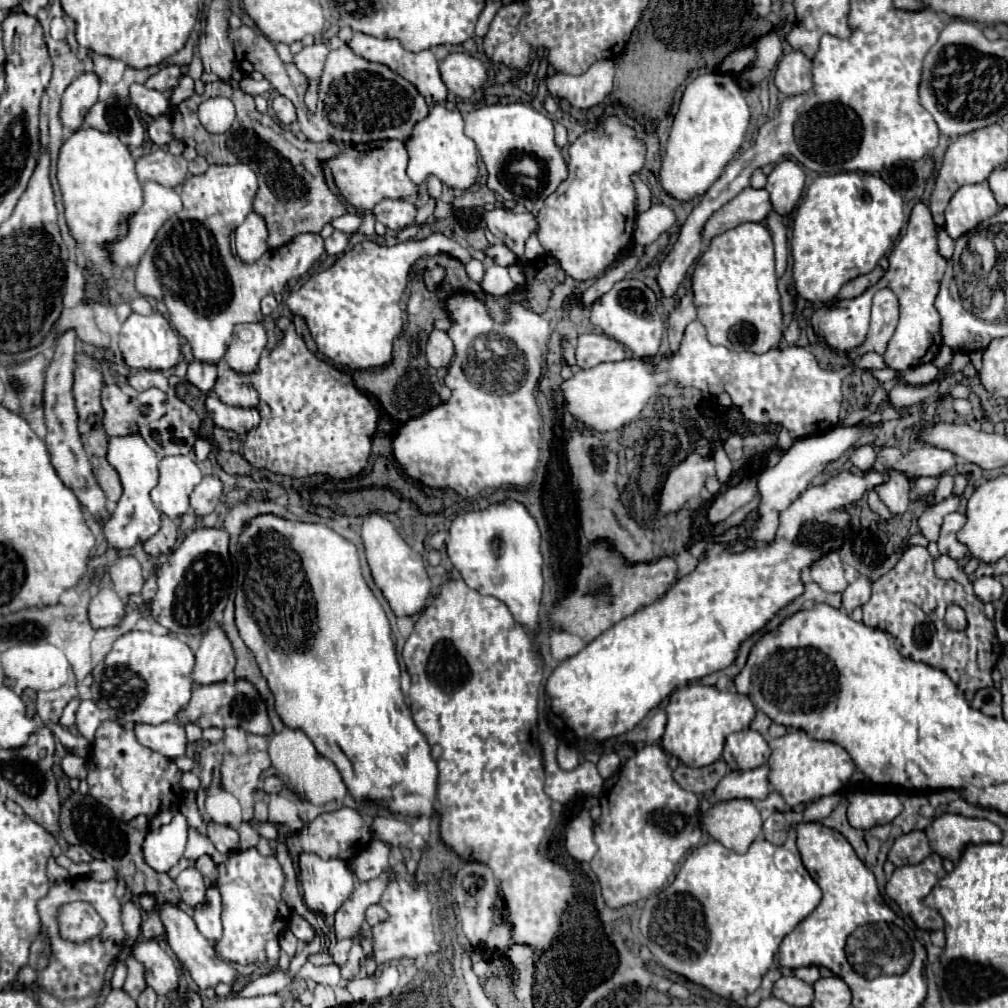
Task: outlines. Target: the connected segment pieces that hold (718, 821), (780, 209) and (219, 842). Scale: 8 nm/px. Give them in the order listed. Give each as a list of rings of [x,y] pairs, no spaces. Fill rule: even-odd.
[[[729,800],[717,802],[703,816],[703,828],[725,848],[743,854],[761,834],[763,820],[751,800]]]
[[[787,160],[787,162],[777,164],[775,170],[767,178],[769,180],[767,180],[765,190],[769,192],[771,206],[779,216],[785,218],[795,208],[795,204],[803,192],[805,174],[799,168],[799,164]]]
[[[211,822],[211,824],[207,824],[207,838],[223,854],[239,850],[239,834],[233,828],[227,828],[227,826]]]

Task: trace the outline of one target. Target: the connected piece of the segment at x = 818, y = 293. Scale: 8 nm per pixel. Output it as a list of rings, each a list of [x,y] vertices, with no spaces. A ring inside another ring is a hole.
[[[843,172],[815,178],[805,190],[803,202],[797,208],[793,220],[791,254],[793,254],[793,282],[797,294],[807,298],[809,302],[833,300],[843,284],[861,274],[869,274],[879,264],[879,260],[893,248],[895,240],[901,234],[903,224],[905,214],[901,196],[895,194],[877,174]]]

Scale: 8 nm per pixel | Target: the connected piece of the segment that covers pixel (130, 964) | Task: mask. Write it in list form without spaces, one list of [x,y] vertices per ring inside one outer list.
[[[129,954],[127,960],[127,978],[125,978],[125,984],[123,984],[123,990],[131,996],[131,998],[137,998],[143,988],[145,988],[145,978],[143,978],[143,966]]]

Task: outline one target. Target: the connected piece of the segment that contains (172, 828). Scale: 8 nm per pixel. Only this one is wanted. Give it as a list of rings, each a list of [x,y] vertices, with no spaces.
[[[177,814],[169,824],[147,834],[143,854],[155,872],[169,872],[179,862],[187,844],[187,828],[185,816]]]

